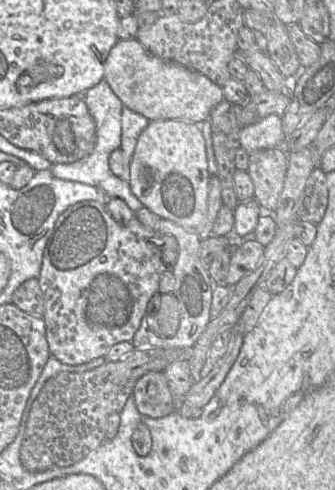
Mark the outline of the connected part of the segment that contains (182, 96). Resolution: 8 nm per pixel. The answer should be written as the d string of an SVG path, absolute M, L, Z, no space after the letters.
M135 38L119 39L105 62L104 79L128 109L153 120L200 123L223 99L222 87L207 76L150 54Z

